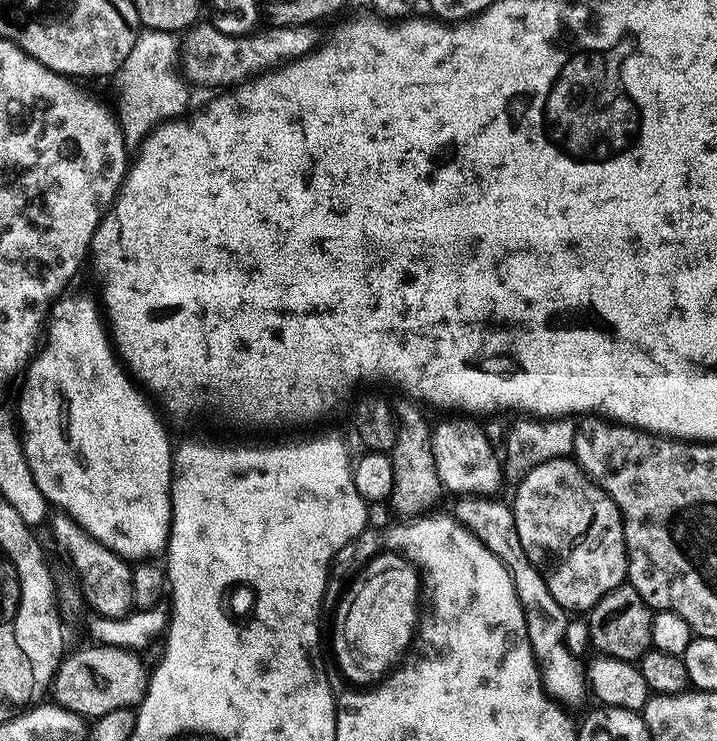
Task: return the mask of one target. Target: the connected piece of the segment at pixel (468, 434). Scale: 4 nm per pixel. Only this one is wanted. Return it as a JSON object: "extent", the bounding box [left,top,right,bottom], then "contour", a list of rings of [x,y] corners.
{"extent":[431,418,506,497],"contour":[[[452,418],[456,420],[444,420],[440,425],[431,429],[434,460],[437,462],[437,470],[440,474],[443,487],[450,493],[456,492],[460,496],[491,496],[495,497],[496,492],[503,484],[506,484],[506,477],[502,467],[501,457],[496,457],[493,441],[482,430],[481,425],[472,418]]]}

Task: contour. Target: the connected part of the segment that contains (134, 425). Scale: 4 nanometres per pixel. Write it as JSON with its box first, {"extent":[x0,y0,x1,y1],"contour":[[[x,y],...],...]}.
{"extent":[18,296,174,562],"contour":[[[71,296],[61,299],[55,305],[50,323],[46,328],[46,343],[39,349],[34,363],[26,374],[26,380],[29,380],[28,393],[20,402],[20,416],[18,412],[18,420],[22,425],[24,453],[28,458],[28,465],[31,466],[34,478],[38,482],[38,490],[42,490],[42,494],[48,499],[49,505],[56,507],[57,504],[60,507],[57,509],[61,513],[67,514],[73,520],[78,521],[88,535],[93,536],[98,542],[102,542],[102,546],[106,546],[111,552],[118,553],[121,561],[148,562],[156,558],[159,552],[161,555],[167,549],[168,537],[172,535],[174,444],[168,441],[168,428],[160,421],[160,416],[156,413],[157,405],[145,395],[141,385],[133,379],[129,369],[122,363],[121,357],[114,347],[109,329],[106,327],[106,320],[101,309],[99,312],[96,309],[95,302],[88,296]]]}

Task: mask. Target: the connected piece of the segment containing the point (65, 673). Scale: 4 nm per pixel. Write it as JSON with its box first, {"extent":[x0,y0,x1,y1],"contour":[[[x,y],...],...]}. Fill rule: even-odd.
{"extent":[50,646,149,718],"contour":[[[93,646],[84,648],[81,652],[65,655],[60,661],[60,667],[56,670],[56,677],[52,679],[50,696],[57,704],[61,704],[66,710],[85,718],[97,718],[114,710],[123,708],[135,709],[144,695],[148,692],[149,665],[144,665],[135,651],[127,651],[124,648],[107,646]]]}

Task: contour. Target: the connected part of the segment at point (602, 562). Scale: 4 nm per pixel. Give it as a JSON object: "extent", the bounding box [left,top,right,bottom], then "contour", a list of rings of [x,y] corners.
{"extent":[510,457,628,614],"contour":[[[556,457],[553,460],[542,461],[540,464],[531,467],[515,485],[516,497],[510,500],[510,507],[514,514],[514,526],[518,526],[518,538],[522,542],[522,550],[526,550],[526,558],[534,562],[538,574],[546,582],[554,602],[558,602],[564,609],[572,614],[587,613],[602,597],[610,594],[619,584],[625,583],[628,578],[628,551],[626,550],[626,538],[624,537],[624,519],[620,516],[619,506],[608,497],[608,493],[603,488],[599,488],[594,481],[584,472],[584,469],[576,463],[575,459]]]}

